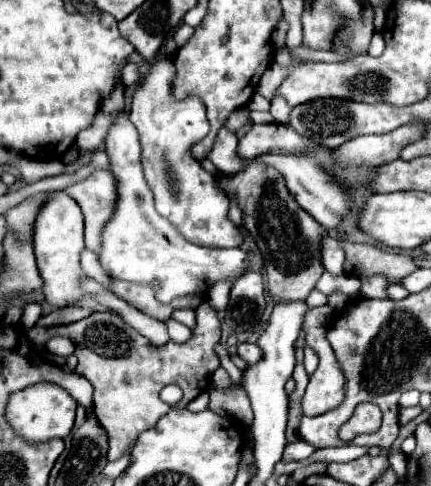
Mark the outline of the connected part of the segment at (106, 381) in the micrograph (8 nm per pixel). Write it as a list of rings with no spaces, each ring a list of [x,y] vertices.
[[[203,302],[195,310],[197,324],[187,342],[167,342],[165,346],[155,348],[147,338],[137,334],[131,326],[127,326],[115,312],[93,312],[91,316],[53,328],[31,328],[27,330],[27,338],[33,346],[43,346],[49,338],[63,336],[75,344],[75,356],[79,360],[77,374],[85,376],[93,386],[93,412],[99,424],[105,428],[109,436],[109,460],[121,458],[137,440],[143,430],[155,426],[161,416],[171,408],[159,398],[159,392],[167,384],[177,384],[183,390],[181,402],[175,408],[185,408],[193,398],[197,398],[211,382],[213,370],[221,366],[215,346],[221,338],[221,322],[217,318],[215,308]]]

